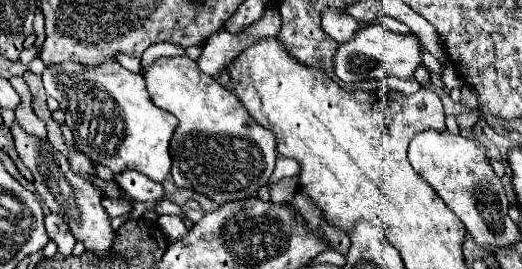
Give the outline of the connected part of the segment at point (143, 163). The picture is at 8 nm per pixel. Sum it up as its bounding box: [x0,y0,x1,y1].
[43,60,177,182]

